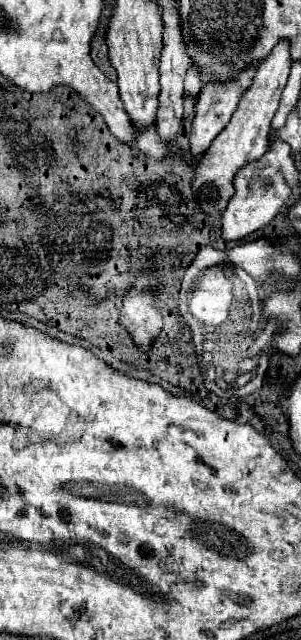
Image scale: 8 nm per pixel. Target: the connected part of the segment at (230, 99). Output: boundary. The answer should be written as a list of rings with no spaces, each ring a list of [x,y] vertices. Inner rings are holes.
[[[248,68],[230,82],[224,82],[224,84],[222,82],[210,82],[202,88],[198,102],[196,102],[196,114],[194,114],[192,132],[190,132],[190,152],[192,152],[192,156],[198,158],[200,154],[204,154],[208,150],[208,146],[212,144],[212,140],[226,128],[226,124],[232,118],[232,112],[238,108],[236,104],[242,100],[242,94],[252,84],[254,74],[256,74],[256,68]]]

